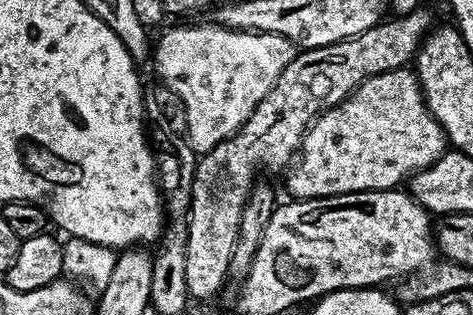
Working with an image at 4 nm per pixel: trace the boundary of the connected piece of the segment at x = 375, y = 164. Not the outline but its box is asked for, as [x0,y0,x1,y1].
[287,66,445,200]

